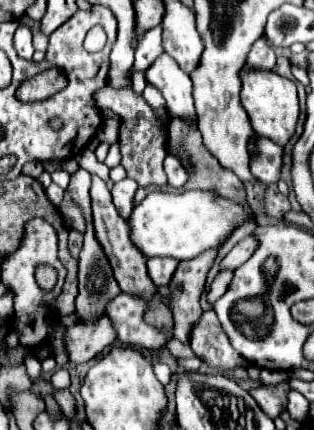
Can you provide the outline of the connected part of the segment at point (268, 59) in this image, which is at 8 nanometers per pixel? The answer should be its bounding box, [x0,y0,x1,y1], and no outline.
[244,37,276,71]

